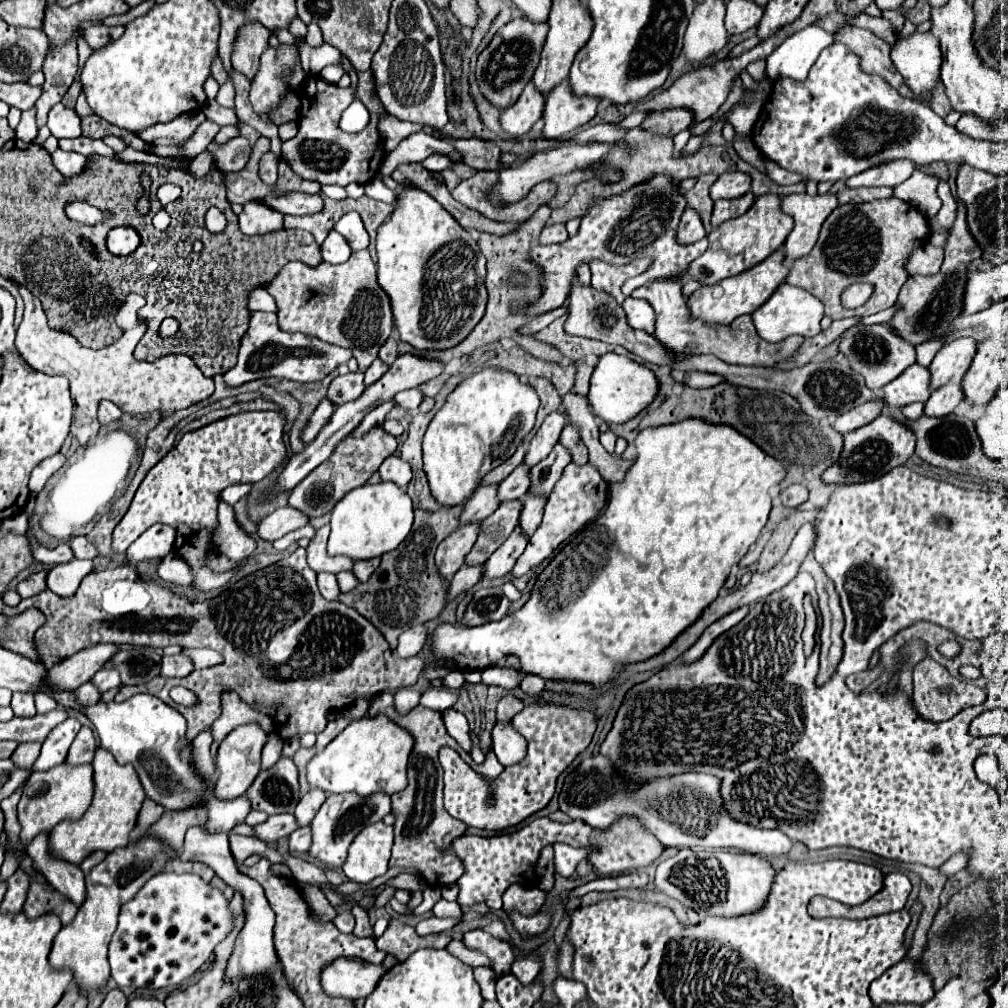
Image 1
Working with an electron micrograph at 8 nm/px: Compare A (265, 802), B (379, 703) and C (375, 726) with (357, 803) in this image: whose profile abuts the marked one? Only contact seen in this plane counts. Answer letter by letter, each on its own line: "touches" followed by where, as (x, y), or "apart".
A: apart
B: touches (391, 803)
C: touches (359, 793)

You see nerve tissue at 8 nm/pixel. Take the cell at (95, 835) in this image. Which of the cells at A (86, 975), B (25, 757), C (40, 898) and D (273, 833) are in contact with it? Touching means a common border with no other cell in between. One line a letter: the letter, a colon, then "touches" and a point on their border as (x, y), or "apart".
A: touches (120, 847)
B: apart
C: apart
D: apart

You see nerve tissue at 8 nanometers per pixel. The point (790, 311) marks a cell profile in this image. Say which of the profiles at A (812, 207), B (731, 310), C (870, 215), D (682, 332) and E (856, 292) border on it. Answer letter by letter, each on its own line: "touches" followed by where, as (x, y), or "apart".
A: apart
B: touches (768, 298)
C: touches (809, 292)
D: touches (771, 341)
E: apart

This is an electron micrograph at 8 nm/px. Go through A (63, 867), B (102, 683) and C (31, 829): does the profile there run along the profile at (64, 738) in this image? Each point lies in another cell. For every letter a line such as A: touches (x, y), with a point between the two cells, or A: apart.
A: apart
B: apart
C: touches (50, 768)

